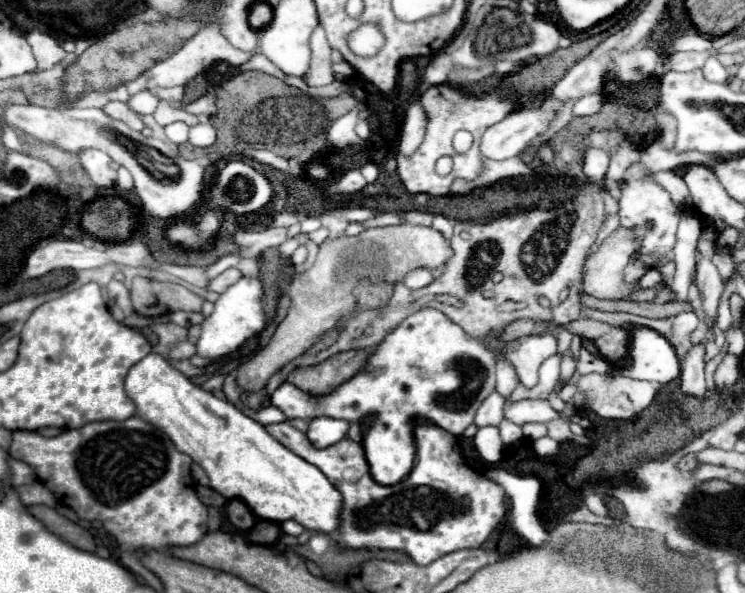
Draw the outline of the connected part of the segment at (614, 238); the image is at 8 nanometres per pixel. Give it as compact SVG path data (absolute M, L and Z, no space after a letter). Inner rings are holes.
M618 227L610 237L604 239L604 243L586 257L584 263L584 293L592 295L596 299L626 299L638 285L628 285L622 281L622 271L630 263L630 255L638 251L640 239L644 235L644 229L624 229Z

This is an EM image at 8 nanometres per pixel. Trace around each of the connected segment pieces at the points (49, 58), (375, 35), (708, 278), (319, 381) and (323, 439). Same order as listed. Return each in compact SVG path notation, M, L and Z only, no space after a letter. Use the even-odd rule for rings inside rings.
M34 29L26 37L28 37L28 43L30 43L32 51L34 51L36 61L38 61L38 71L54 67L66 55L66 51L60 47L60 43L54 37L50 37L50 35L42 33L42 31Z
M362 25L348 37L348 44L352 52L362 57L372 57L382 49L385 38L376 25Z
M702 237L698 243L698 251L700 251L700 259L698 259L698 271L696 271L696 285L702 297L702 307L708 315L708 325L712 327L716 319L716 307L724 291L724 281L716 265L712 263L712 257L716 253L716 243L712 239Z
M352 349L332 355L330 359L312 365L312 367L296 367L286 375L286 381L296 385L300 391L320 397L332 393L340 383L346 383L364 367L364 359L368 359L368 349Z
M316 417L308 425L308 439L314 443L314 447L324 449L334 443L338 443L342 437L346 437L350 423L344 419L328 419L328 417Z

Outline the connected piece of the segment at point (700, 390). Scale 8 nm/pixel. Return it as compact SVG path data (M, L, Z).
M704 341L694 345L686 359L680 363L680 395L696 399L706 399L710 395L704 377Z

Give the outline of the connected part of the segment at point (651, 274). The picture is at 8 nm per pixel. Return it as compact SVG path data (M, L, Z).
M650 269L642 279L640 279L640 287L648 289L648 287L658 287L662 285L662 275L658 269Z

